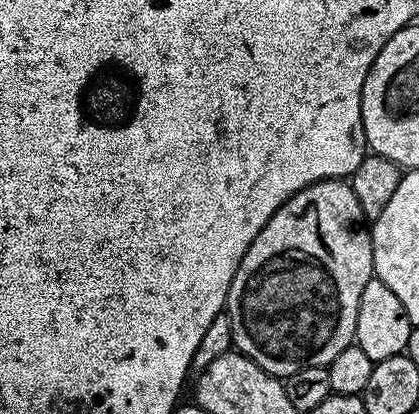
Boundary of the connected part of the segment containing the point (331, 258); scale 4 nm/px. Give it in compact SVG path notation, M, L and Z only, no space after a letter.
M324 179L322 183L311 185L299 193L292 195L280 209L275 212L263 225L263 229L251 241L247 253L243 253L239 269L229 286L229 292L225 298L224 314L228 316L230 323L230 335L233 338L232 346L240 354L245 355L255 365L259 365L274 377L284 377L291 373L299 373L299 369L311 369L312 367L327 367L343 349L354 346L357 338L357 318L359 317L359 301L363 297L363 289L367 289L369 282L375 277L373 274L373 241L368 230L361 228L363 216L352 186L340 179Z

